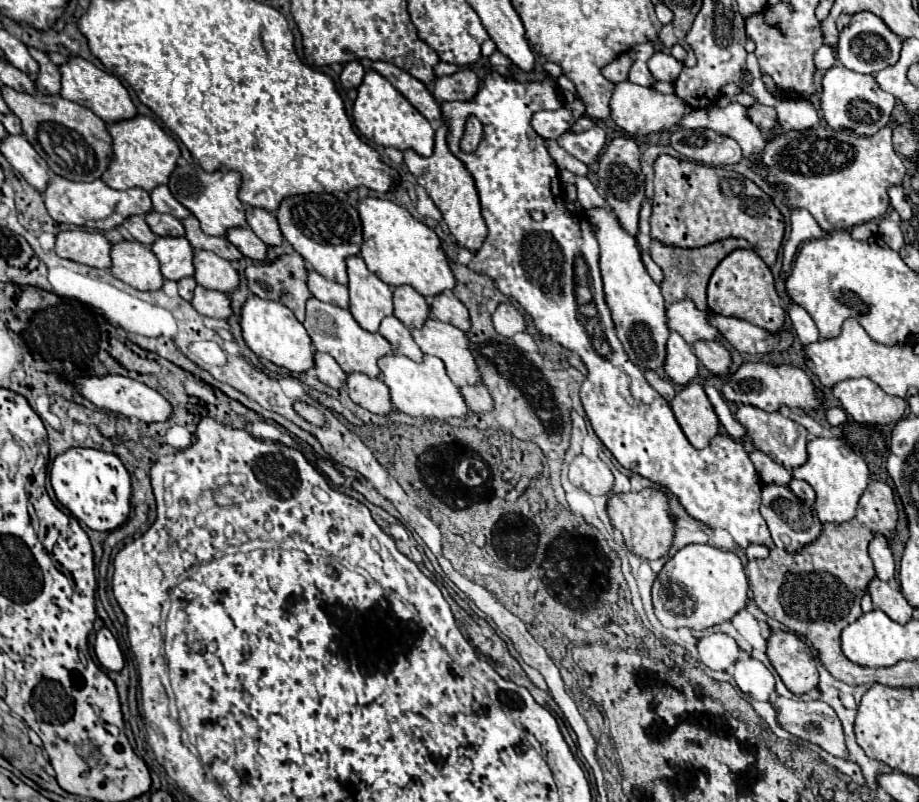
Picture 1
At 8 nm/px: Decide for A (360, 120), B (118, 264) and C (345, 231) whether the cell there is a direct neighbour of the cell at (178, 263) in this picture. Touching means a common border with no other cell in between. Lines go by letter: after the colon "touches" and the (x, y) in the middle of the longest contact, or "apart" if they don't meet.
A: apart
B: touches (158, 262)
C: apart

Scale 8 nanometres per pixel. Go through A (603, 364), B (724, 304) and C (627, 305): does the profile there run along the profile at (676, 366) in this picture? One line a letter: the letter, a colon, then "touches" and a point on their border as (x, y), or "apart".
A: apart
B: apart
C: touches (665, 350)

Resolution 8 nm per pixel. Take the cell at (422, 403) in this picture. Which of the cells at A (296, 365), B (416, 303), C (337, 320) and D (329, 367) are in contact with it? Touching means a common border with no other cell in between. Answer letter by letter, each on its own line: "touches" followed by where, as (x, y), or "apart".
A: apart
B: apart
C: touches (377, 363)
D: apart

